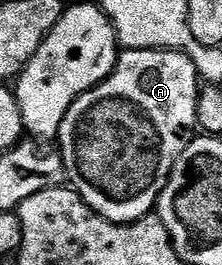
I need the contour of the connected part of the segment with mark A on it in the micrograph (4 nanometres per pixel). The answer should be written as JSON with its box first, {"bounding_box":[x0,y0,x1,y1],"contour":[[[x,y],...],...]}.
{"bounding_box":[56,49,200,225],"contour":[[[127,49],[119,52],[116,67],[101,83],[80,94],[68,107],[56,138],[69,188],[74,189],[99,217],[130,225],[155,212],[168,175],[188,144],[186,132],[197,126],[196,103],[200,76],[193,60],[173,49]]]}

